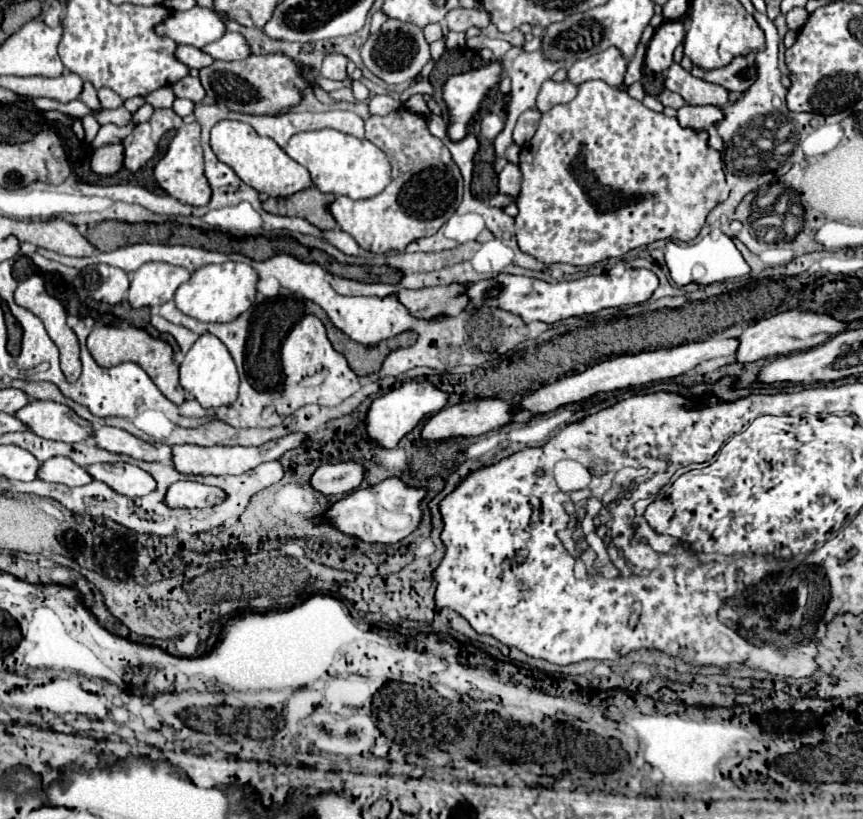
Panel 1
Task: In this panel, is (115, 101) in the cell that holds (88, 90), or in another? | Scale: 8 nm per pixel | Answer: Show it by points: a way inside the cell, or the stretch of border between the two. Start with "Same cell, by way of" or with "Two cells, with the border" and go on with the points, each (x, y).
Two cells, with the border (97, 90), (96, 93), (99, 97), (99, 100), (101, 101), (102, 109)

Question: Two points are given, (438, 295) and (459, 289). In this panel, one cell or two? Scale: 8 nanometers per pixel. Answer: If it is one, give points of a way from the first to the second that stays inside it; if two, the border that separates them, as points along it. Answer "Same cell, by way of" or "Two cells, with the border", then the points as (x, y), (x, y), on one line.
Same cell, by way of (448, 294)

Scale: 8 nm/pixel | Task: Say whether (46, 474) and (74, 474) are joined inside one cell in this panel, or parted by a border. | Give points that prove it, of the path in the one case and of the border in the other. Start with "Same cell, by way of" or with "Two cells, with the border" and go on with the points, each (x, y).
Same cell, by way of (61, 470)

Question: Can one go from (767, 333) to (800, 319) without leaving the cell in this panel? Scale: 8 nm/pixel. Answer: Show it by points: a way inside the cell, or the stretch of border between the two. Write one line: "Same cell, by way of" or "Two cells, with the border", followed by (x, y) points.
Same cell, by way of (783, 325)

